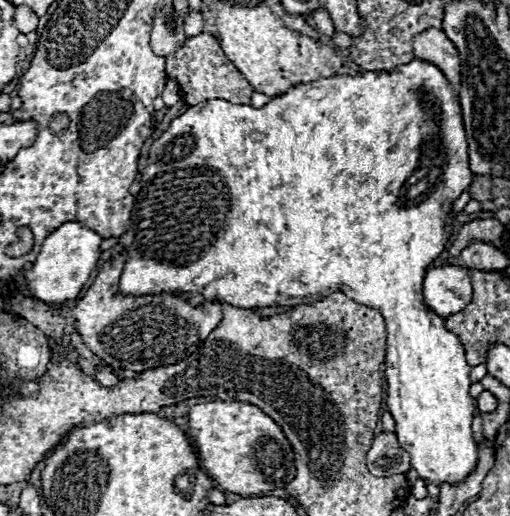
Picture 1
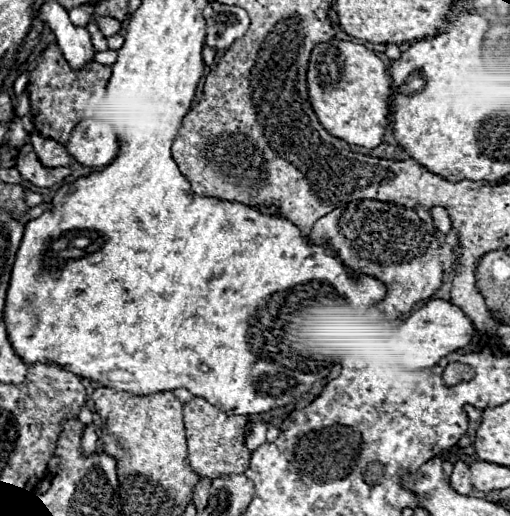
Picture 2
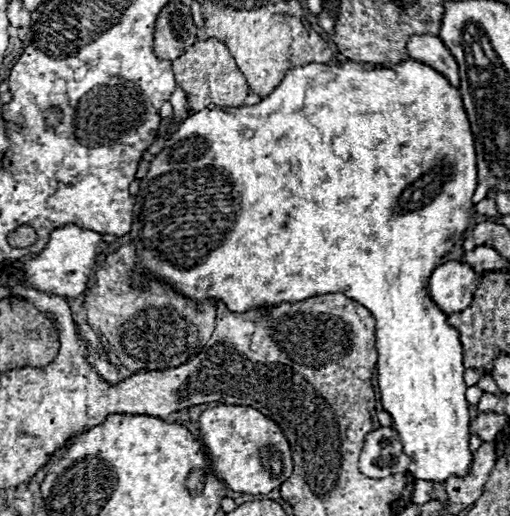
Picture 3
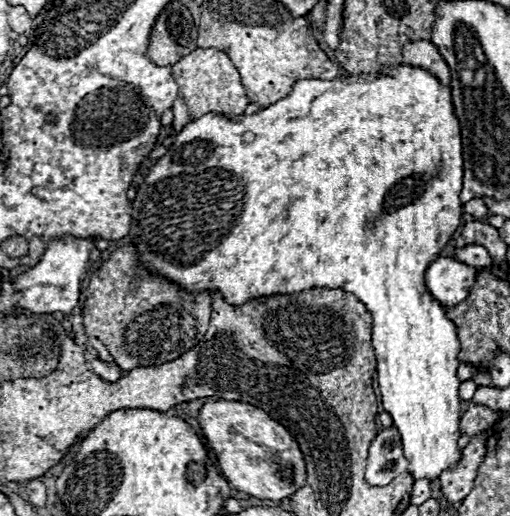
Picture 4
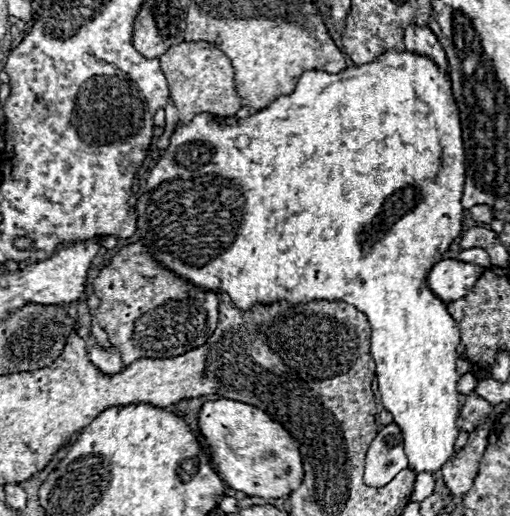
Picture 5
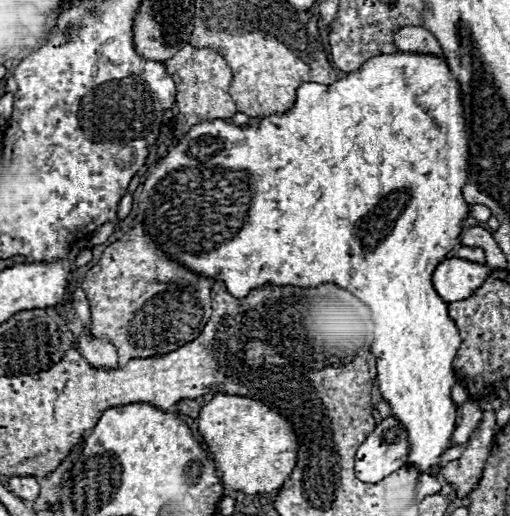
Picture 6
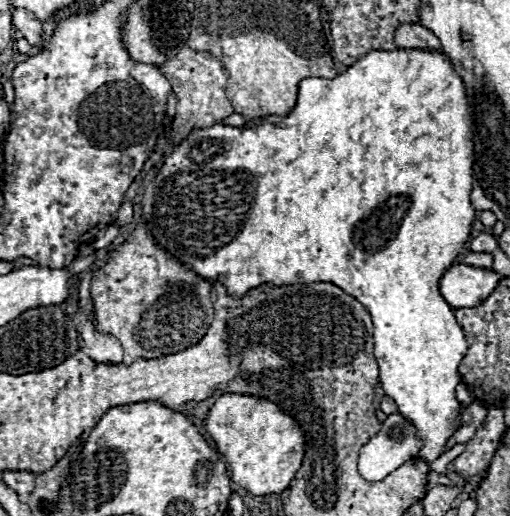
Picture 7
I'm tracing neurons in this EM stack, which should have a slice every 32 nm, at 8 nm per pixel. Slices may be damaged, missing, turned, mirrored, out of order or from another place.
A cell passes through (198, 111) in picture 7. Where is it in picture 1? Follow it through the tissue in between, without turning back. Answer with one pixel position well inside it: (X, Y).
(202, 72)

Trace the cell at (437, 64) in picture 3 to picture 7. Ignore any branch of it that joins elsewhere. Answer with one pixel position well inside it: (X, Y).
(410, 36)

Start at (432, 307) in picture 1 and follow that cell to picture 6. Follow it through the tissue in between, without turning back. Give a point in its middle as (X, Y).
(455, 279)

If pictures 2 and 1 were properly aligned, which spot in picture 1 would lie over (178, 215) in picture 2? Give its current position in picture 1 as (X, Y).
(344, 265)

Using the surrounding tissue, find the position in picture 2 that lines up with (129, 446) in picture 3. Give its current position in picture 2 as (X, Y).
(451, 148)

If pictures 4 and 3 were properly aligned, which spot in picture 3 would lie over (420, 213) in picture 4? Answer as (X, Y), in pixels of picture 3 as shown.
(430, 216)

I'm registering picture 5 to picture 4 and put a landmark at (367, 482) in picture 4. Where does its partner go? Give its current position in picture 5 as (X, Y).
(366, 481)

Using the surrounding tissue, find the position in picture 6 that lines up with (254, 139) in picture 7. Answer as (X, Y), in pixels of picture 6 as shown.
(255, 139)

